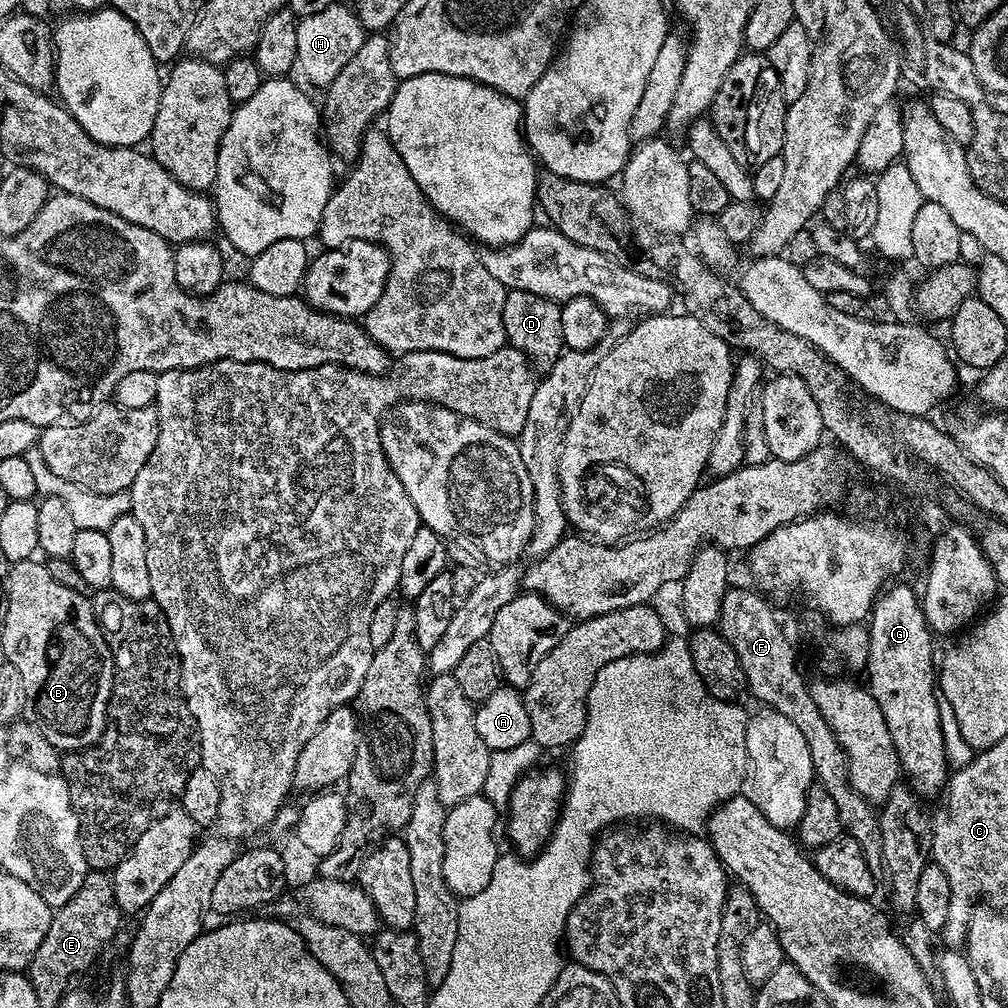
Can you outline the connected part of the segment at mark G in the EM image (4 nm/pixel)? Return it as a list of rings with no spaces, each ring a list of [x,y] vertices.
[[[895,584],[872,606],[867,625],[867,683],[882,710],[882,718],[886,718],[886,726],[890,730],[890,738],[894,738],[894,750],[907,783],[921,797],[939,797],[948,783],[950,767],[943,746],[942,722],[939,721],[941,697],[938,695],[938,672],[934,662],[932,666],[934,633],[924,617],[917,589],[915,592],[904,584]]]

